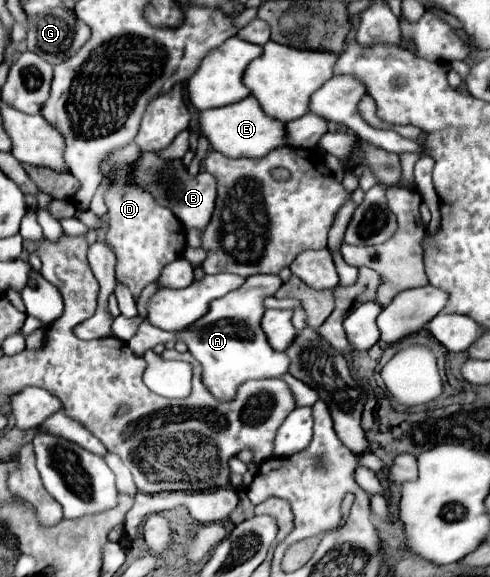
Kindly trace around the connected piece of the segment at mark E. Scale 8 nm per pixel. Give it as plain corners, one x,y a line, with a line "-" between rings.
247,96
229,106
199,112
199,128
201,136
207,138
211,148
229,158
261,158
273,148
285,146
285,124
265,116
259,102
253,96

